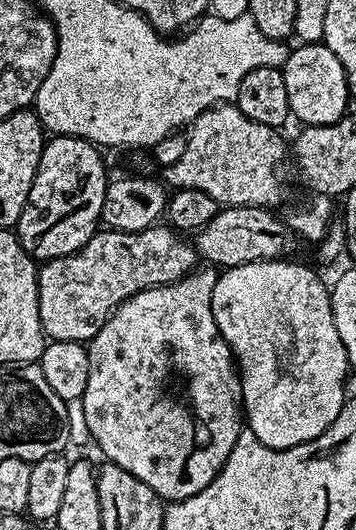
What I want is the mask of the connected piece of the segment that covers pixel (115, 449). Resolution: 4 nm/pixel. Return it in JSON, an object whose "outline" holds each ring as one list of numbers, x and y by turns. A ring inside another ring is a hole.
{"outline":[[199,267,171,285,133,295,115,308,87,345,89,383,85,383,82,401,92,442,99,444,110,464,137,475,167,503,184,501,209,487,245,428,239,370,213,319,211,300,218,278,214,268]]}

